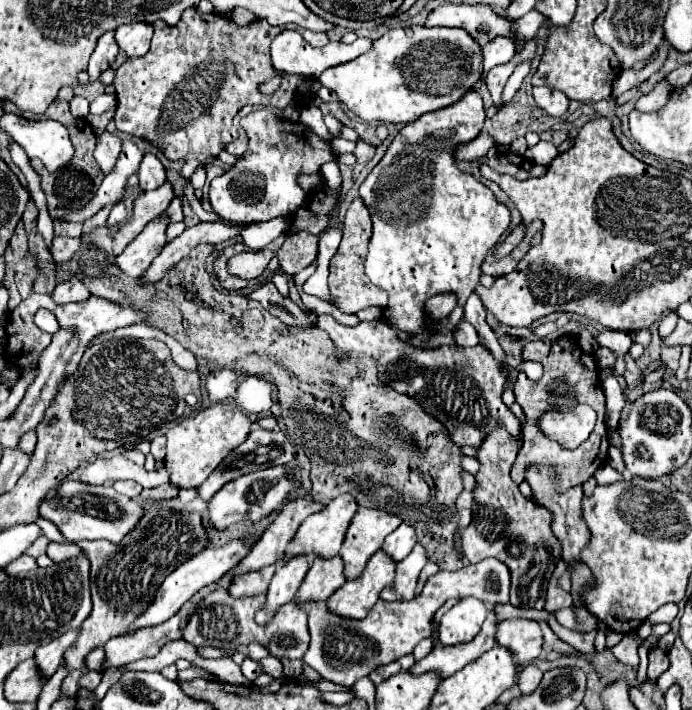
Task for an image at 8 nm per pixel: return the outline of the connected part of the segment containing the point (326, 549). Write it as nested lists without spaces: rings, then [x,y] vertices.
[[[344,493],[330,501],[322,511],[310,515],[296,533],[296,541],[288,545],[288,557],[294,555],[322,555],[334,557],[340,553],[346,531],[360,509],[358,501]]]

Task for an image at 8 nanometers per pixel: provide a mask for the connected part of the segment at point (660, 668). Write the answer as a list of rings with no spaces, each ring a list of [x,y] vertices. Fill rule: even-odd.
[[[659,647],[654,648],[648,655],[648,679],[650,681],[656,681],[668,669],[669,665],[670,662],[666,652]]]

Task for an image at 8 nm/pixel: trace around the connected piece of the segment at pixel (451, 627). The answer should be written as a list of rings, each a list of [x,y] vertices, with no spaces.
[[[476,597],[460,599],[440,621],[438,637],[444,645],[458,645],[470,641],[478,635],[484,619],[488,615],[488,605]]]

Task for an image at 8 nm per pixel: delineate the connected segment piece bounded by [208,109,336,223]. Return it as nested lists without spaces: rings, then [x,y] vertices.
[[[256,109],[252,111],[250,115],[242,117],[240,121],[250,137],[250,145],[248,145],[248,151],[242,155],[242,159],[230,169],[226,171],[224,175],[216,177],[212,183],[210,183],[210,205],[212,209],[222,215],[224,219],[230,219],[230,221],[244,221],[244,223],[256,223],[256,221],[270,221],[274,217],[280,217],[280,215],[294,215],[304,199],[308,197],[302,187],[298,185],[296,177],[300,173],[316,173],[320,171],[320,165],[326,163],[326,161],[332,161],[336,159],[336,155],[332,153],[328,141],[322,141],[318,135],[314,135],[308,127],[304,127],[302,123],[290,123],[290,121],[280,121],[276,115],[272,115],[270,111],[266,109]]]

